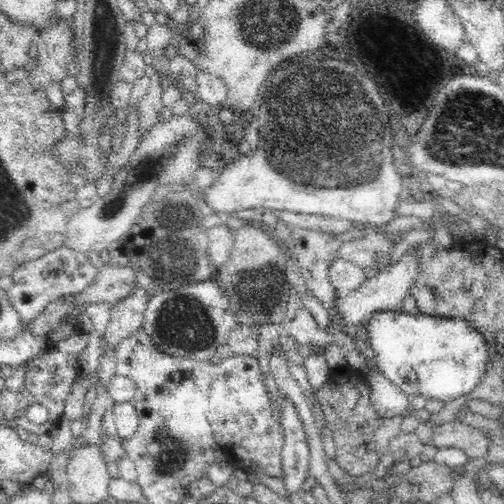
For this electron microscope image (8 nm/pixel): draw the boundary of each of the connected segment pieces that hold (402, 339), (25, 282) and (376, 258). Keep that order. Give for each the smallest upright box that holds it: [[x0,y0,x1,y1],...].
[[368,311,488,403],[8,248,99,324],[336,230,396,269]]

